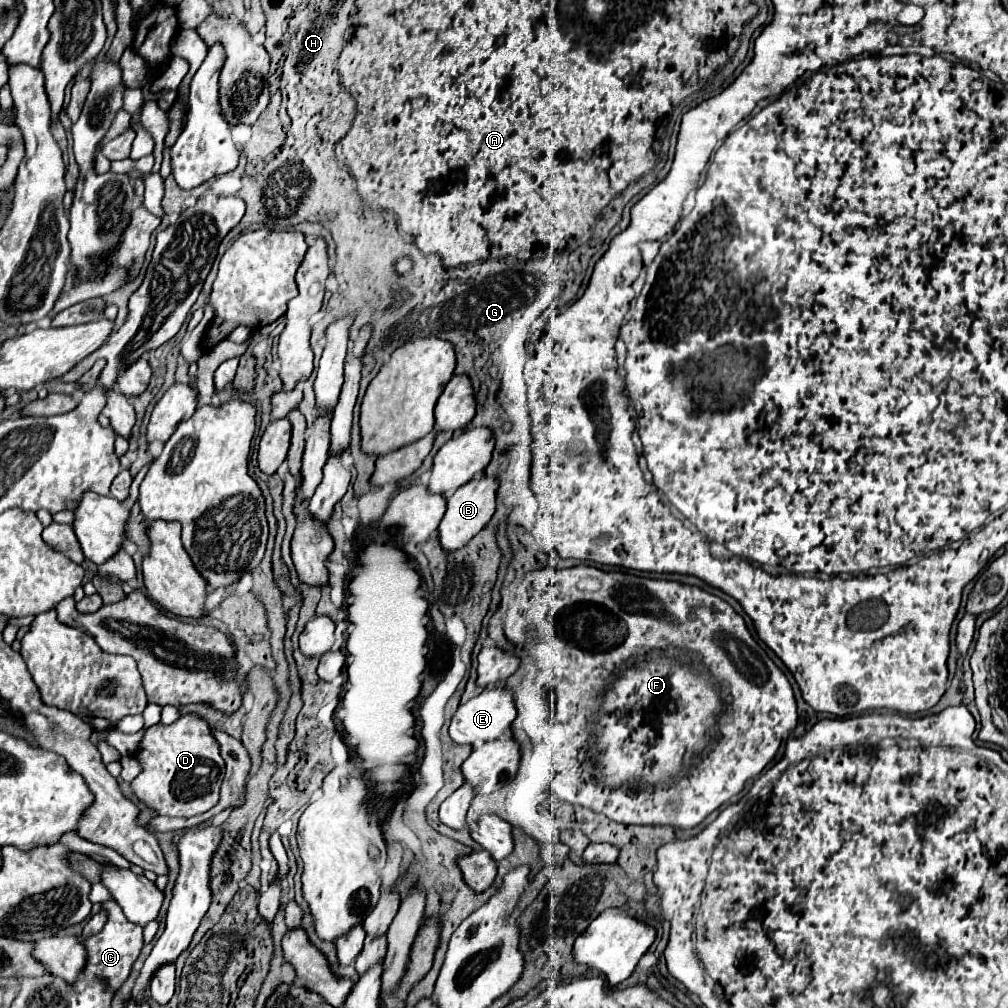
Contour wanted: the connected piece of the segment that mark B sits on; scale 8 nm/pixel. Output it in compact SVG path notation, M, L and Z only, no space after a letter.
M477 476L477 478L469 480L467 484L459 486L459 490L447 498L447 512L445 512L445 518L439 526L441 546L445 550L457 550L457 548L465 546L475 534L479 534L487 526L487 522L495 514L497 488L499 488L499 482L495 478Z

